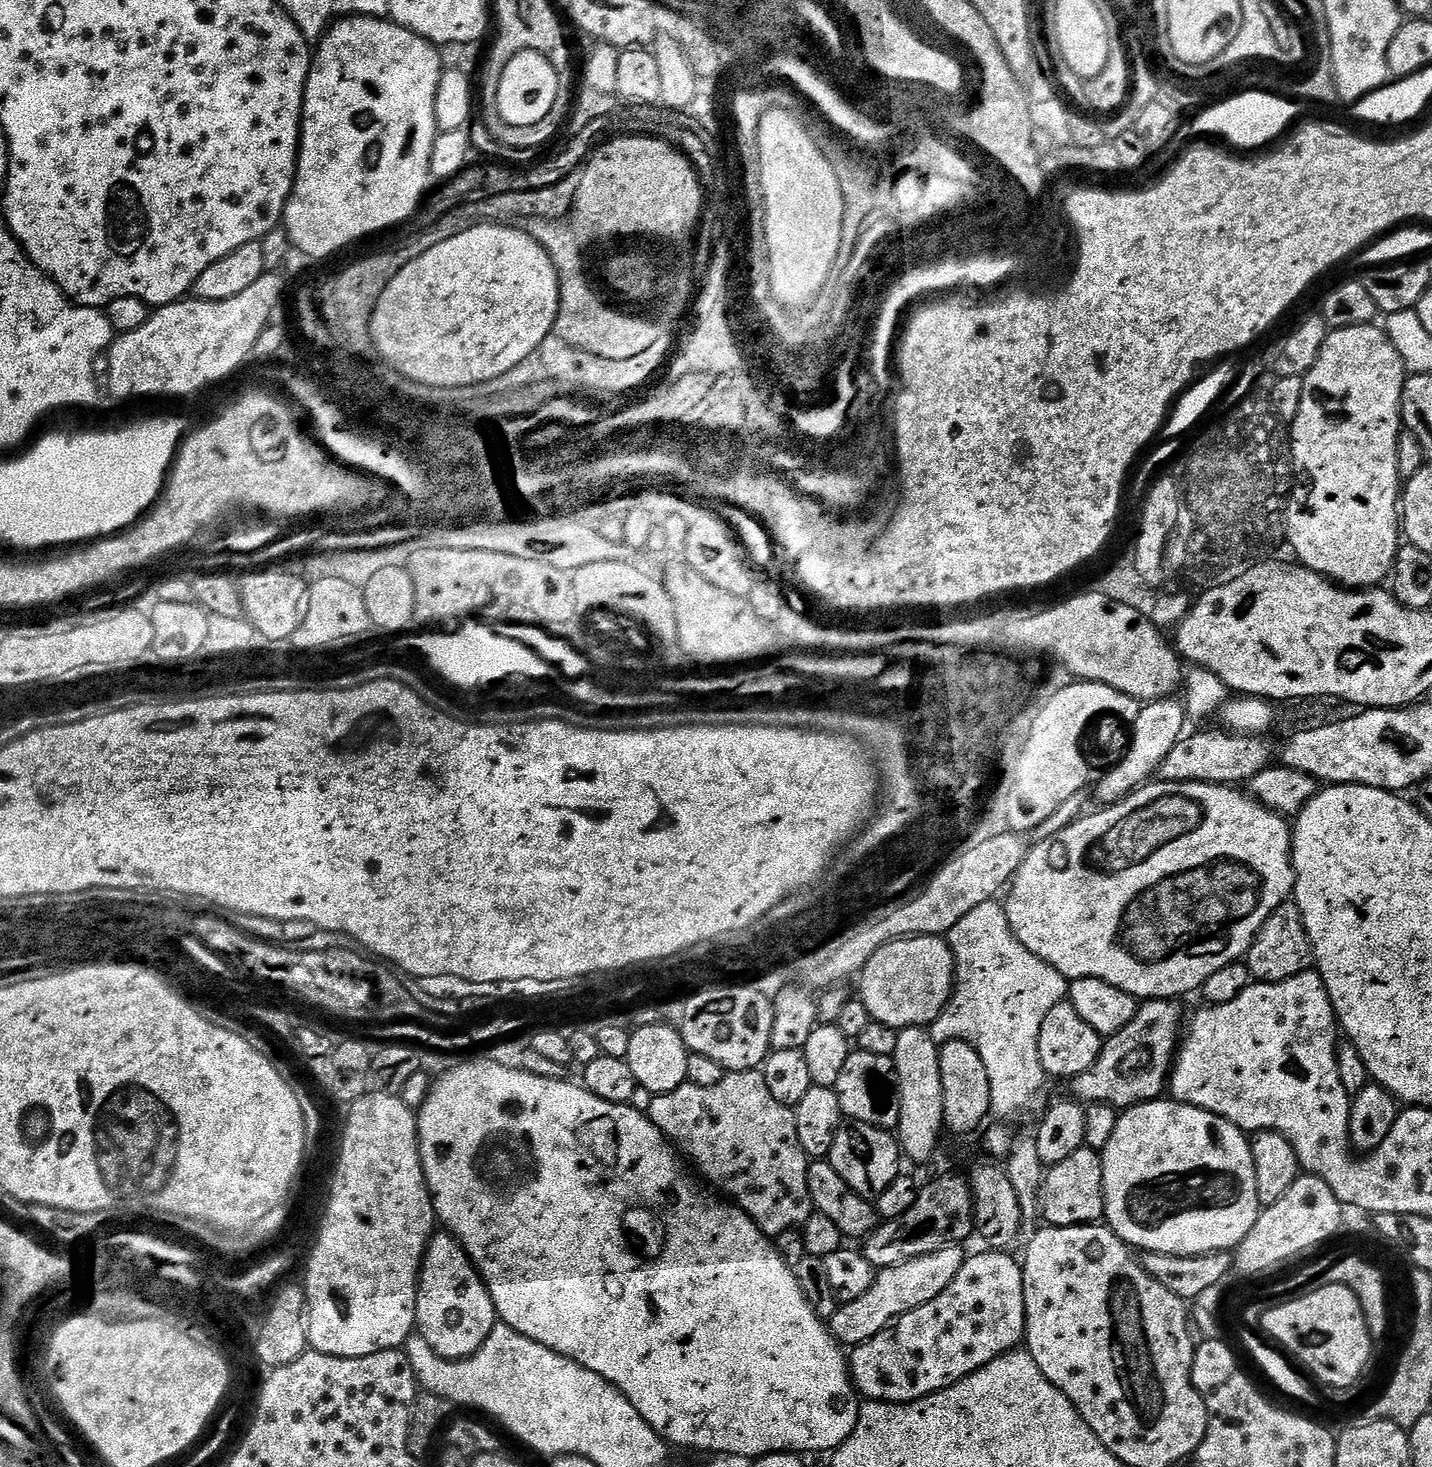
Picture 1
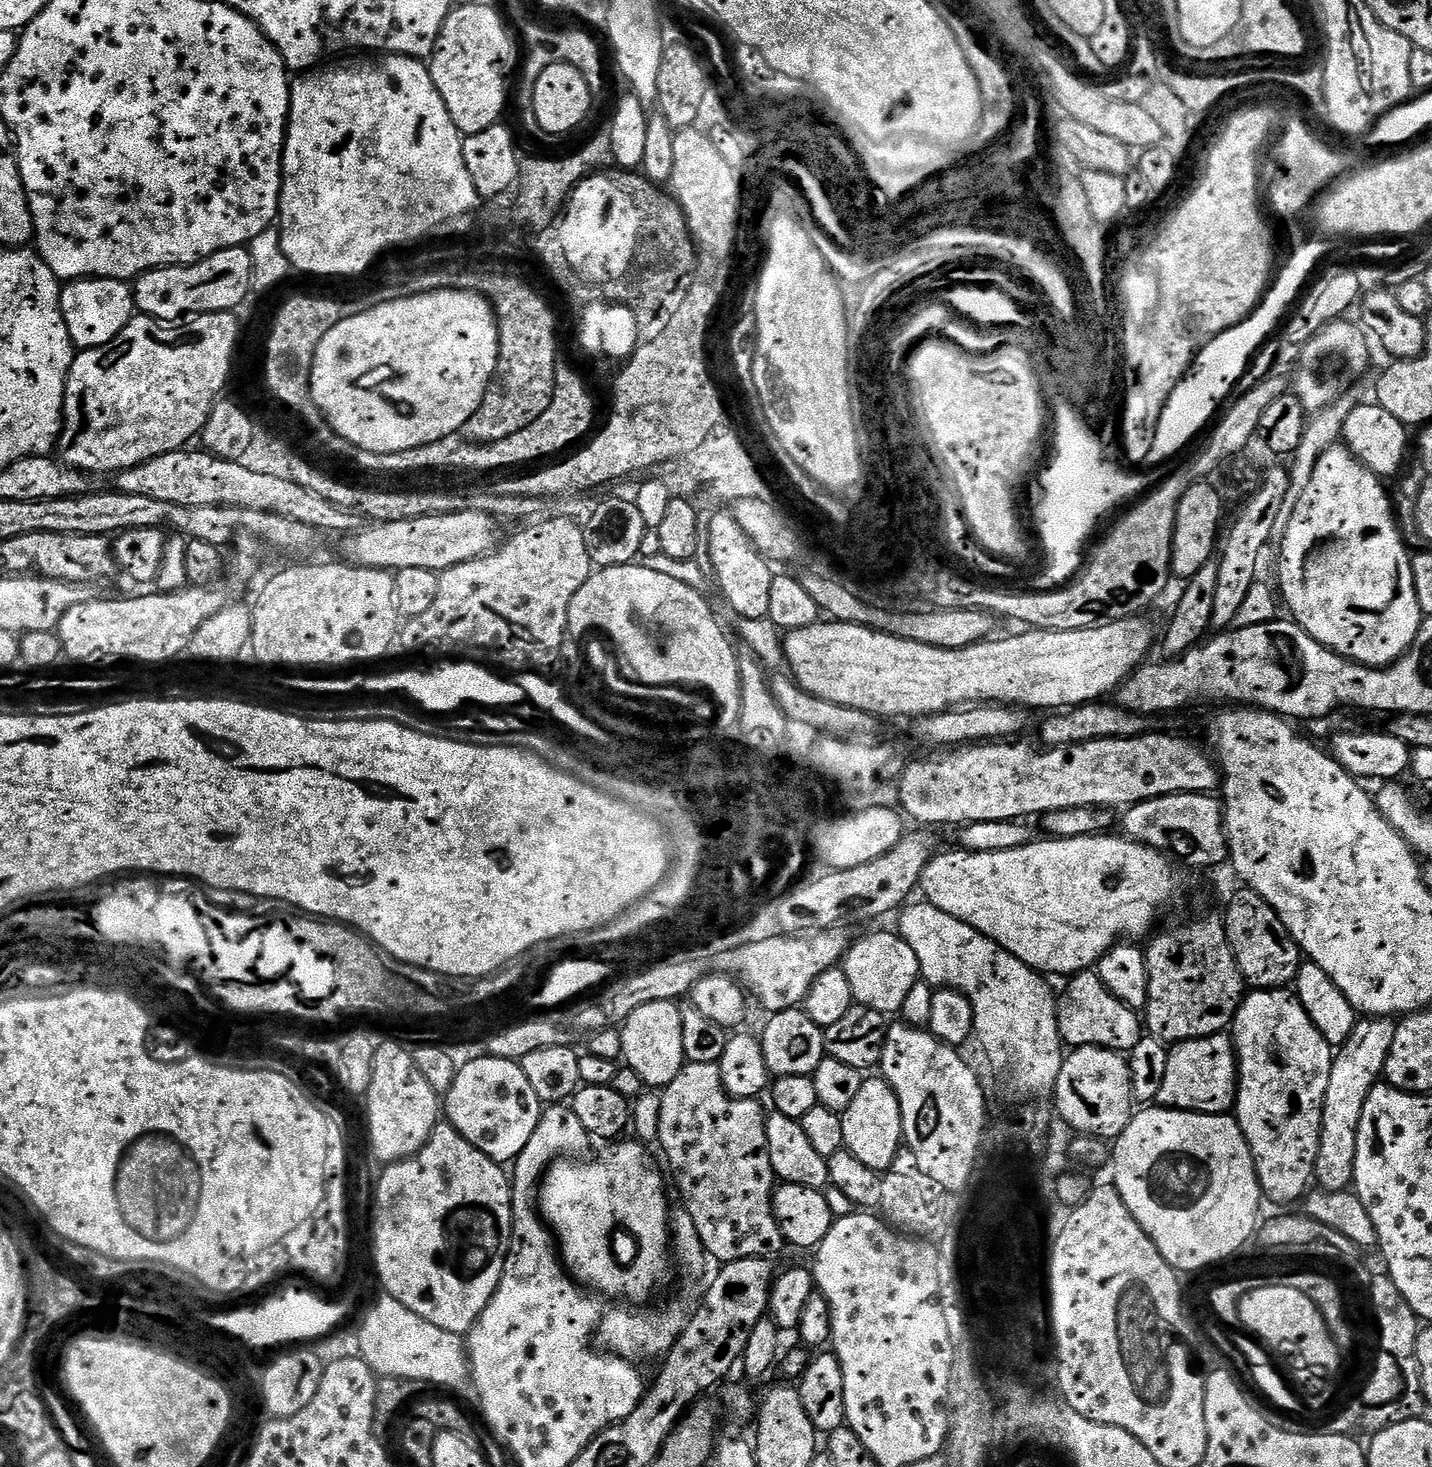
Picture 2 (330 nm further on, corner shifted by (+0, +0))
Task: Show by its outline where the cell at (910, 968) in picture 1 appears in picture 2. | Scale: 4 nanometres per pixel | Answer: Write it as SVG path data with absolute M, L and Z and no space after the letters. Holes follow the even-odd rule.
M895 931L872 932L857 944L855 941L844 955L842 967L846 978L850 978L853 1001L885 1014L899 1013L910 990L922 980L918 954Z

